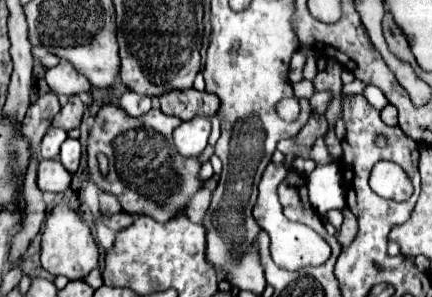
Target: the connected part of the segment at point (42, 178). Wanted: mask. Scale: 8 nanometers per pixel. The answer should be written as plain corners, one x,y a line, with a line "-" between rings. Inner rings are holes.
43,159
39,161
39,171
37,171
37,183
41,191
51,191
51,193
61,193
69,187
71,183
71,173
61,165
57,159

